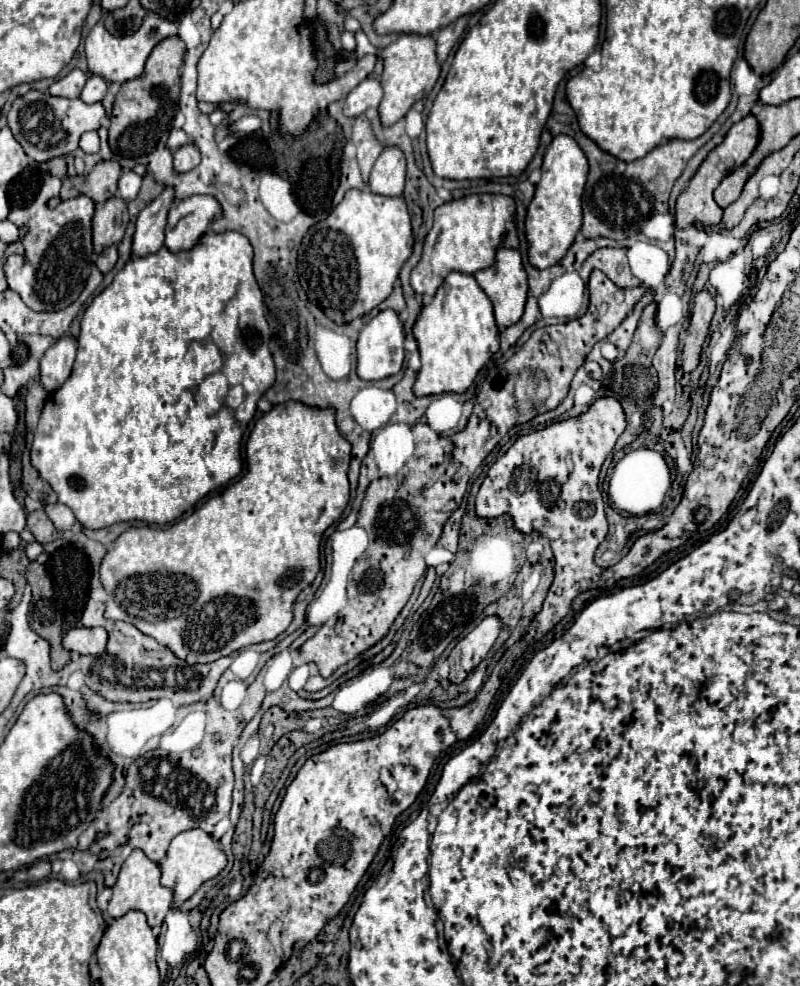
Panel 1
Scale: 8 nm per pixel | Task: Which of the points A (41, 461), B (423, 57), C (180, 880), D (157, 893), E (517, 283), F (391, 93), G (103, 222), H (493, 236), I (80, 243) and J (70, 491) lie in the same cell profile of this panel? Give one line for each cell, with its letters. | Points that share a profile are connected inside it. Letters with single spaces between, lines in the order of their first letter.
A J
B F
C
D
E
G
H
I

